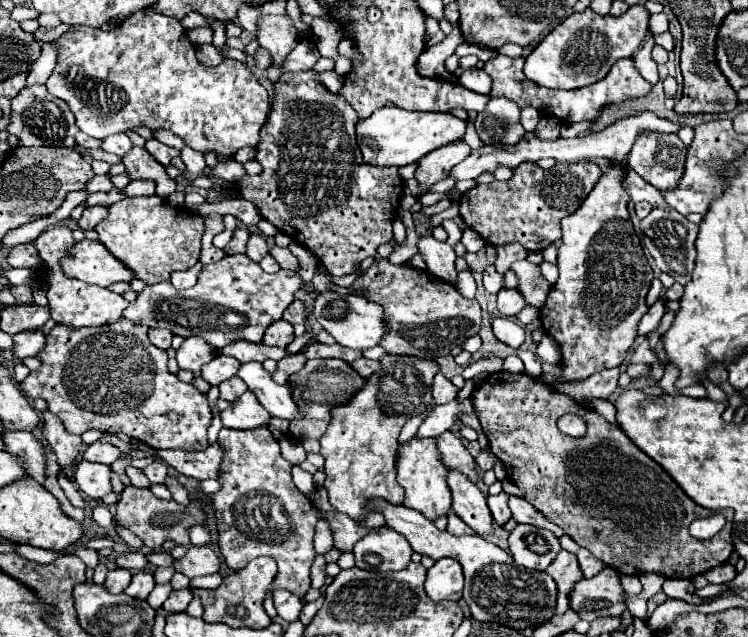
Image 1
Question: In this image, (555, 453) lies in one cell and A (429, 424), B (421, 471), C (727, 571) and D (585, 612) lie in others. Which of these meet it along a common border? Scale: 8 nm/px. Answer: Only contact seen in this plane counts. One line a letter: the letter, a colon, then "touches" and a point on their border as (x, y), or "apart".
A: touches (472, 405)
B: apart
C: touches (714, 567)
D: touches (613, 569)

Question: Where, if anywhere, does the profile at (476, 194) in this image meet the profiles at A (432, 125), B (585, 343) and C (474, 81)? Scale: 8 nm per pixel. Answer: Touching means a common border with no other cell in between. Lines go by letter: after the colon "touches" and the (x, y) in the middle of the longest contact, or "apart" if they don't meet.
A: apart
B: touches (577, 208)
C: apart

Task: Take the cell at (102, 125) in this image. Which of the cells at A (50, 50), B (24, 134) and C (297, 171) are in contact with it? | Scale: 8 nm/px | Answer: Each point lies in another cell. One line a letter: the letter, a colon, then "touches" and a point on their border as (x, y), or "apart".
A: touches (55, 62)
B: touches (65, 103)
C: touches (263, 125)

